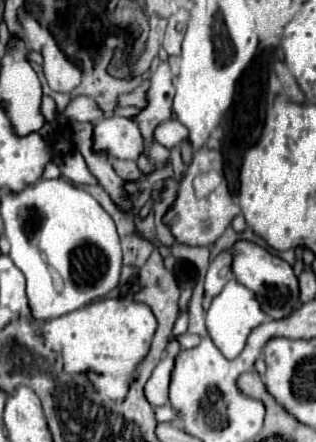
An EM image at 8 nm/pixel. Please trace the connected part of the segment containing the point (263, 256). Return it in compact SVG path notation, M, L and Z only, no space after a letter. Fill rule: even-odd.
M237 242L233 246L233 252L235 252L235 260L233 260L235 278L257 294L257 298L263 304L263 310L271 318L275 320L285 318L299 306L299 282L293 268L285 260L281 260L279 256L273 256L263 246L253 242Z

